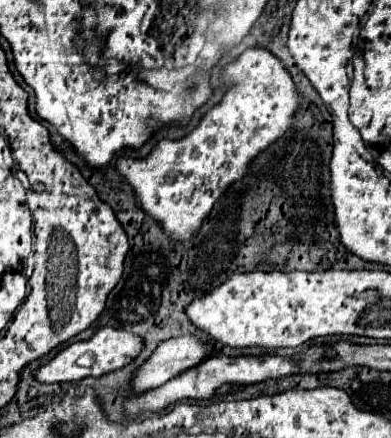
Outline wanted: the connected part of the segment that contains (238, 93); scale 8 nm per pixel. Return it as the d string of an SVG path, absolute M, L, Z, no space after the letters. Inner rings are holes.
M262 47L246 49L240 55L240 59L226 65L222 81L232 83L232 87L224 95L222 103L212 107L212 111L208 111L202 117L200 125L194 127L186 137L182 137L178 141L162 139L146 159L120 157L118 165L116 165L118 173L134 187L142 209L150 217L156 217L172 239L190 241L196 235L198 227L208 217L216 199L222 197L222 193L228 189L228 185L232 181L244 177L252 157L256 157L260 151L270 147L276 139L280 139L286 133L286 129L290 127L294 113L298 109L300 95L298 95L298 87L292 81L290 73L270 51L266 51Z

